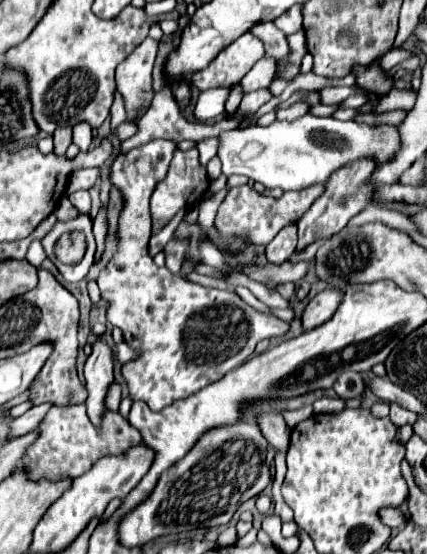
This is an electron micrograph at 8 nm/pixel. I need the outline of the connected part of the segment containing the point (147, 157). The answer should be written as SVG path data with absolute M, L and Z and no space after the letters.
M153 139L145 145L139 145L127 153L121 153L113 167L111 167L111 183L113 187L121 189L125 195L125 207L119 221L119 251L117 255L105 265L105 269L97 277L97 285L101 289L101 297L109 301L107 307L107 321L123 331L123 339L129 347L141 353L137 361L123 365L123 377L129 383L129 393L133 399L145 401L153 411L161 411L163 407L171 405L177 399L185 399L199 389L207 387L209 383L221 379L231 369L239 367L245 359L251 357L255 345L263 339L283 337L289 331L289 323L257 311L249 307L235 291L219 291L201 287L191 283L189 279L181 279L171 271L159 269L147 253L147 243L151 237L151 215L149 215L149 197L155 185L167 175L169 161L173 159L175 151L173 141Z

